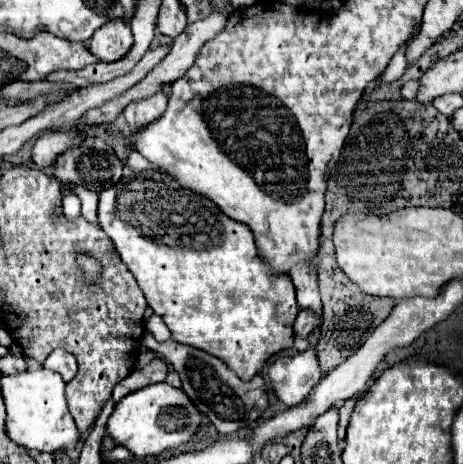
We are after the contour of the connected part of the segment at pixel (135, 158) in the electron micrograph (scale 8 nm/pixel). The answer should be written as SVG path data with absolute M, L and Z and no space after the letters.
M130 149L130 157L126 161L126 167L132 171L144 171L144 169L158 169L156 165L152 165L150 161L146 161L136 149Z

